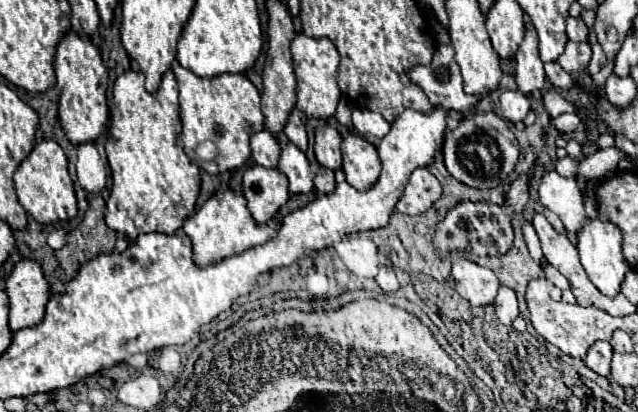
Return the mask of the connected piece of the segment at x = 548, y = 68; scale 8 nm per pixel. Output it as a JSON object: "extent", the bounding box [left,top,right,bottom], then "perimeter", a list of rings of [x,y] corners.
{"extent":[544,62,574,88],"perimeter":[[[548,62],[544,64],[544,72],[548,76],[548,80],[554,84],[554,86],[560,86],[560,88],[572,88],[574,86],[574,80],[568,72],[562,70],[562,66],[558,66],[558,62]]]}

